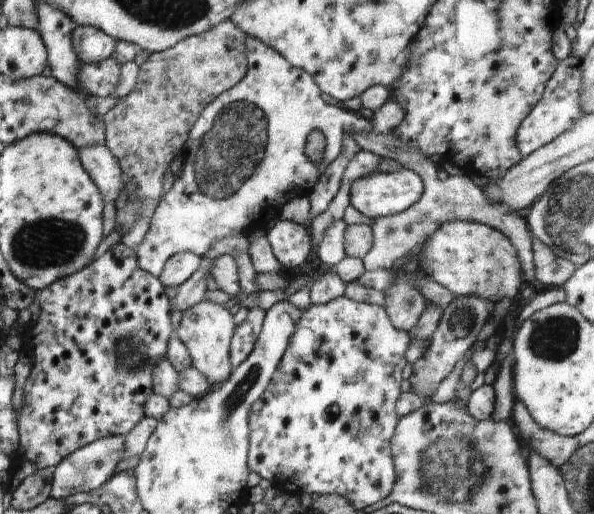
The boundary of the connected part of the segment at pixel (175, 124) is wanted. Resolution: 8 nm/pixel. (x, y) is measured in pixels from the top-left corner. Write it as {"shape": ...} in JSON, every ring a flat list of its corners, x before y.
{"shape":[[232,19,225,20,217,27,210,28,208,32,200,36,189,36,181,40,168,51,150,53,148,60,141,65,140,76,136,88,126,97,120,99,120,104,112,108,102,119,107,124,106,145,116,154,120,160,120,166,124,169,126,182,132,188,138,188,138,196,142,200,142,216,138,224,126,233,122,241,130,248,140,248,150,232,150,224,154,211,162,198,162,178,166,174,168,164,176,158,180,148,189,139,189,132,194,127,201,112,222,92,236,87,248,74,248,49,245,46,246,33,234,24]]}

